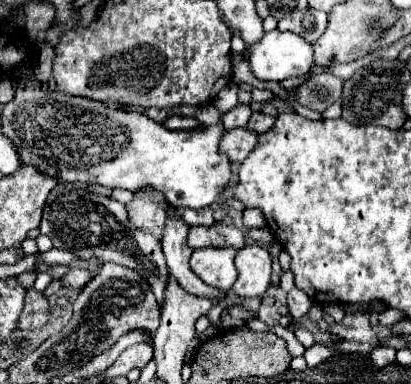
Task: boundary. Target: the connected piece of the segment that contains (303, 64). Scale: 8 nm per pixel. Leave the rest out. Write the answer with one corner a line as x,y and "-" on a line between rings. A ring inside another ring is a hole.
271,30
249,48
249,66
259,80
287,80
303,76
313,66
313,46
299,34

